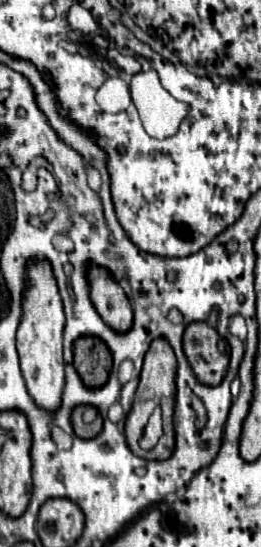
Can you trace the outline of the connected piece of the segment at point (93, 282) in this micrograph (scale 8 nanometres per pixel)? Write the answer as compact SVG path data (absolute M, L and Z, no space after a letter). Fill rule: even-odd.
M101 267L89 269L89 287L101 319L113 331L127 333L133 325L133 311L123 287L109 275L109 271L101 271Z

